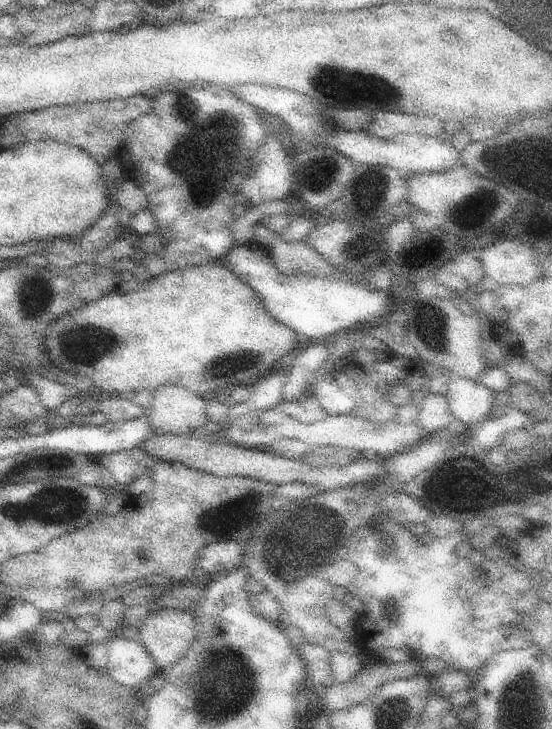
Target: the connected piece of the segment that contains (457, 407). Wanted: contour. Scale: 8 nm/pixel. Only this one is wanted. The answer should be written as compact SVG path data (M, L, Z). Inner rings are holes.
M452 376L446 398L450 412L466 426L474 426L490 416L496 394L478 382Z

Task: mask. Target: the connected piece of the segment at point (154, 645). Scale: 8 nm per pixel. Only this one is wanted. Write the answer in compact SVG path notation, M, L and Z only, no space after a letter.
M160 604L152 607L150 616L146 619L144 626L141 628L142 646L146 648L148 654L152 656L159 673L166 668L182 662L190 650L190 646L196 642L198 636L197 619L193 612L180 610L174 607L168 607Z

